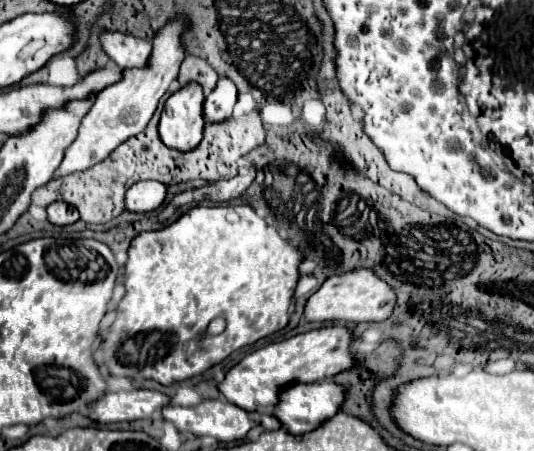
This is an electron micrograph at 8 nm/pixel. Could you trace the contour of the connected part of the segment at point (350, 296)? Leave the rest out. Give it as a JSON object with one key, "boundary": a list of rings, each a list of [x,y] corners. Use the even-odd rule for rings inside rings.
{"boundary":[[[356,268],[348,274],[330,276],[322,288],[306,302],[304,316],[310,322],[380,322],[386,320],[396,306],[396,292],[382,278],[376,278],[368,268]]]}

